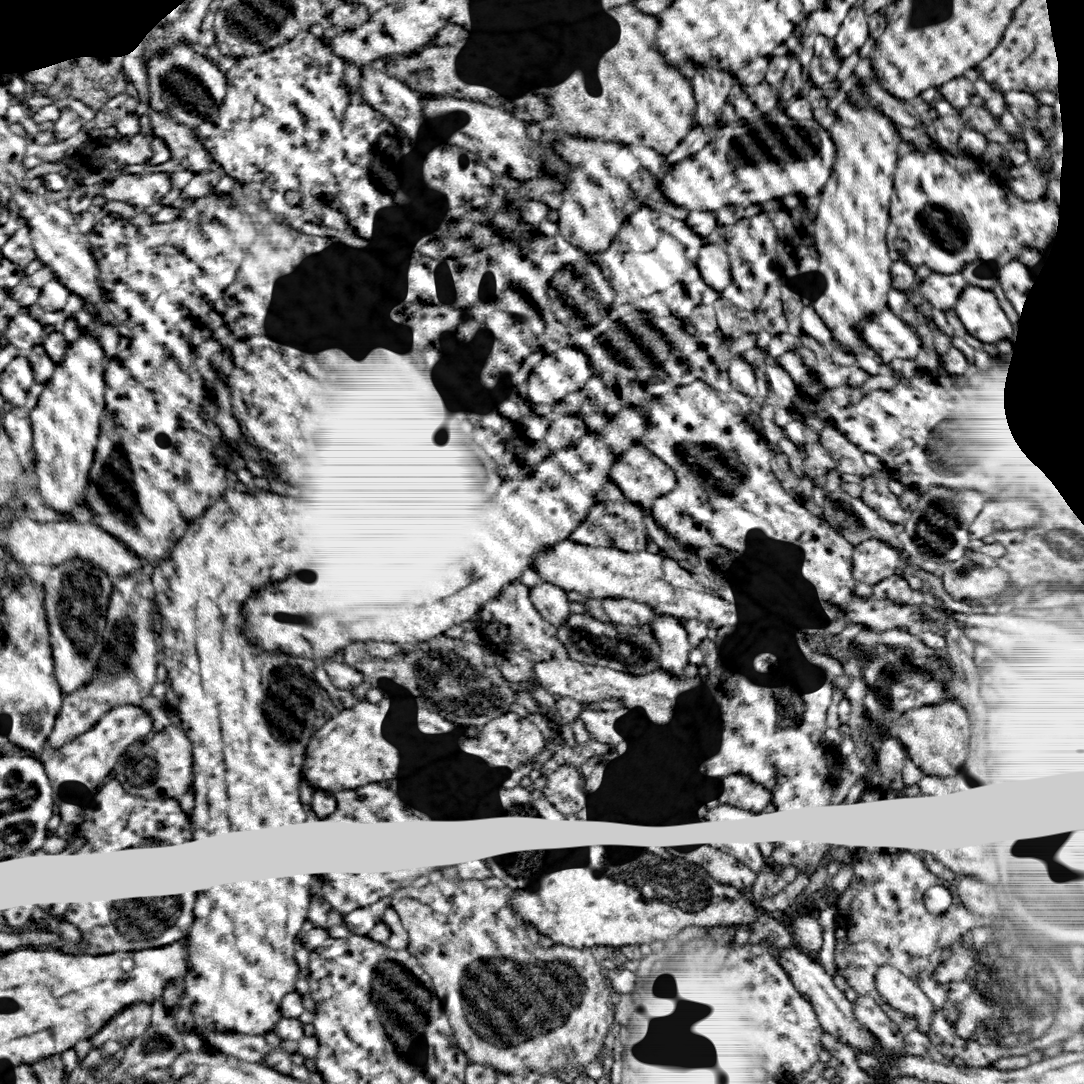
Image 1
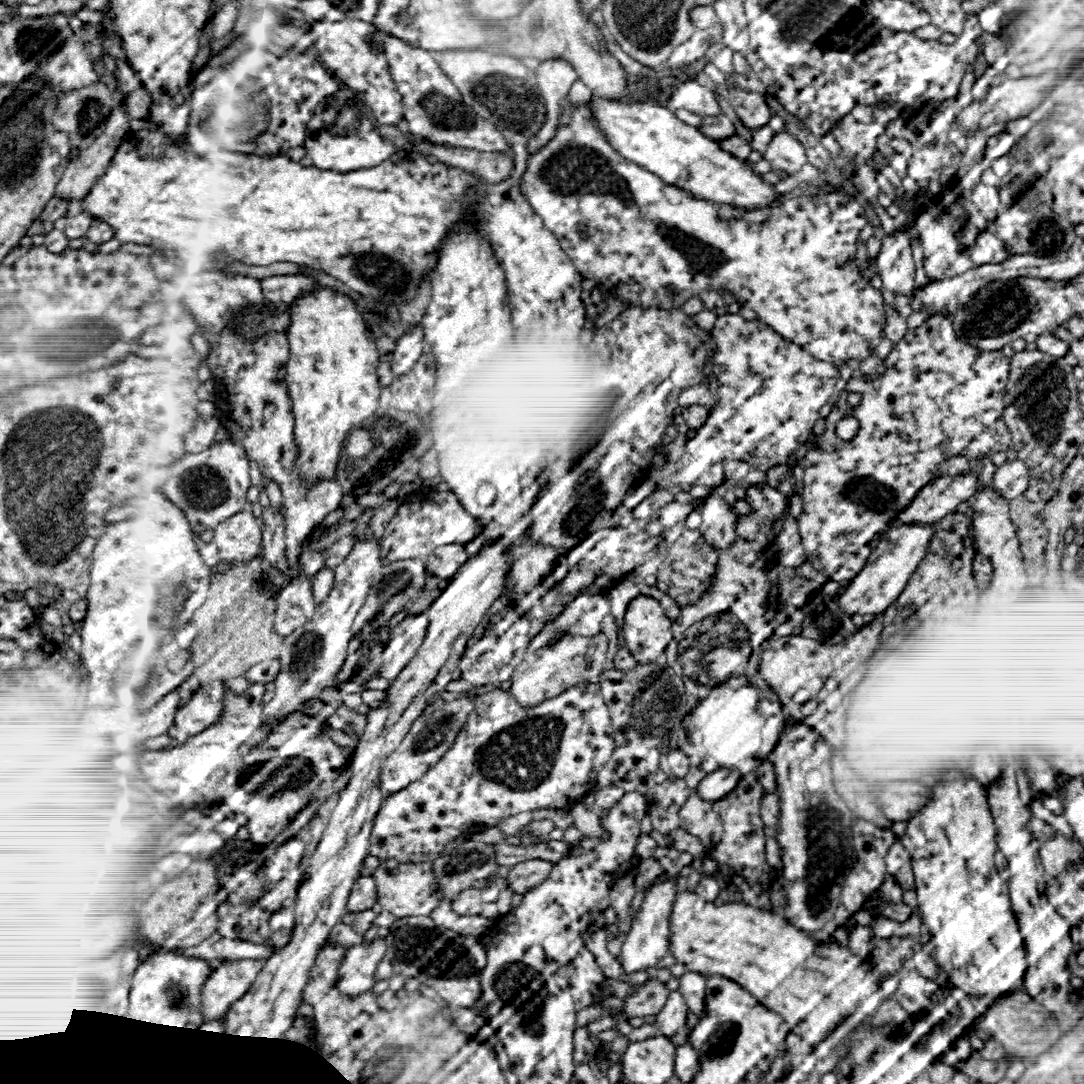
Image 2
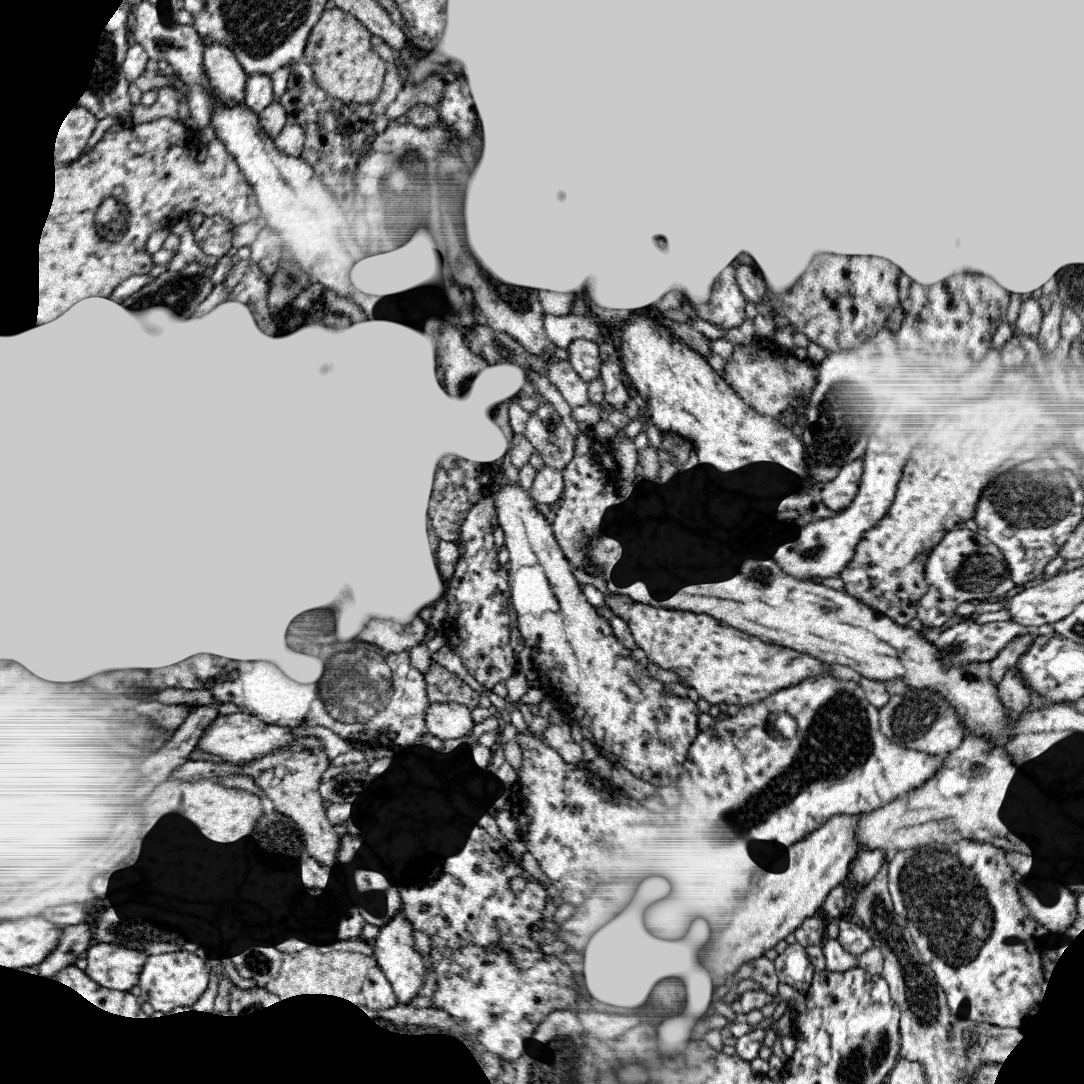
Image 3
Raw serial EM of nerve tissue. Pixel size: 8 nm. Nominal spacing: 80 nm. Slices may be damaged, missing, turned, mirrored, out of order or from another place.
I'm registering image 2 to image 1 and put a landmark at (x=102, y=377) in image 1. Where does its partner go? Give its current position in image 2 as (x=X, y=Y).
(x=692, y=189)

